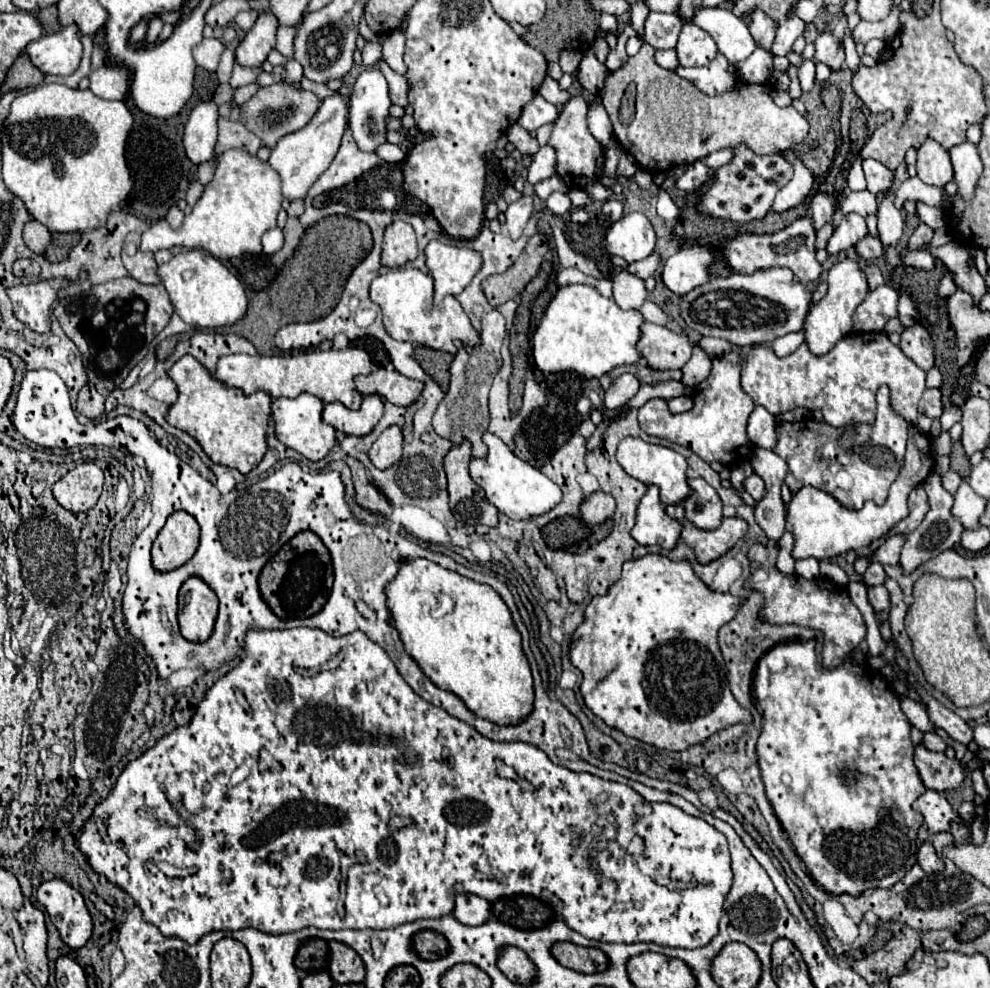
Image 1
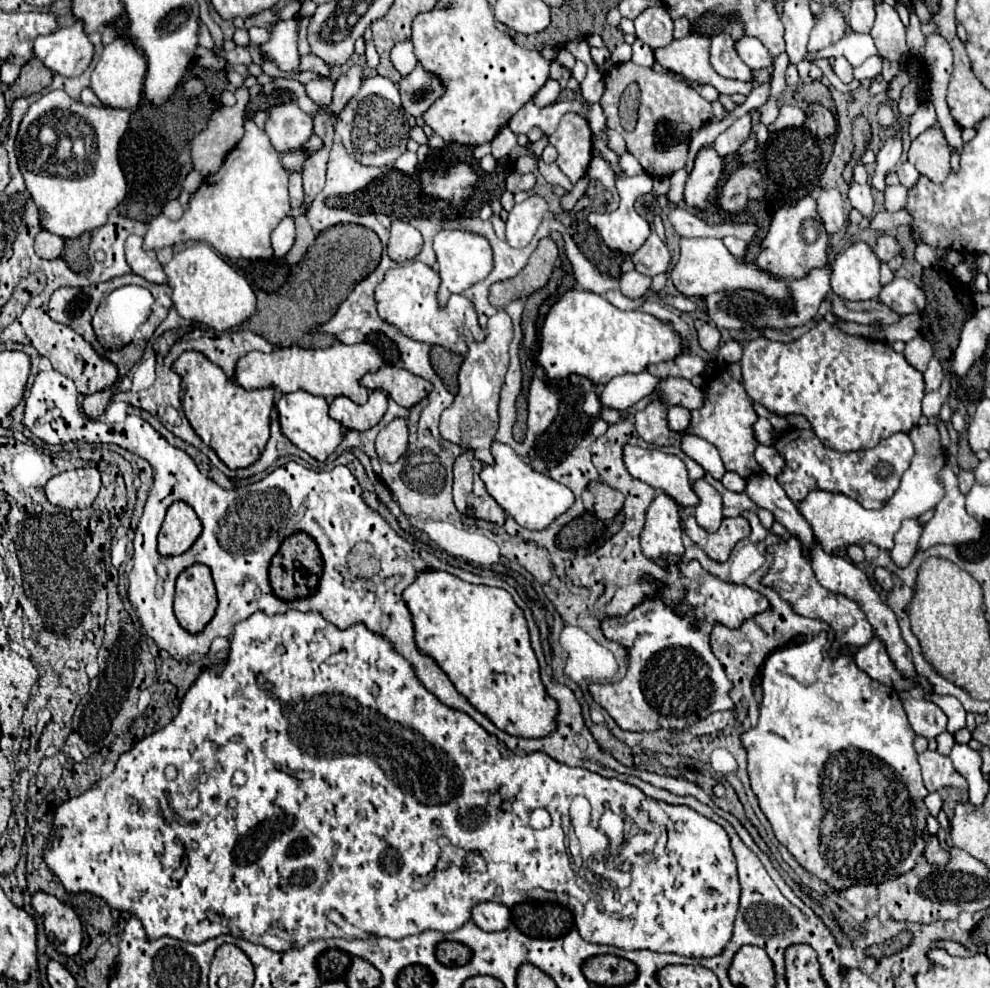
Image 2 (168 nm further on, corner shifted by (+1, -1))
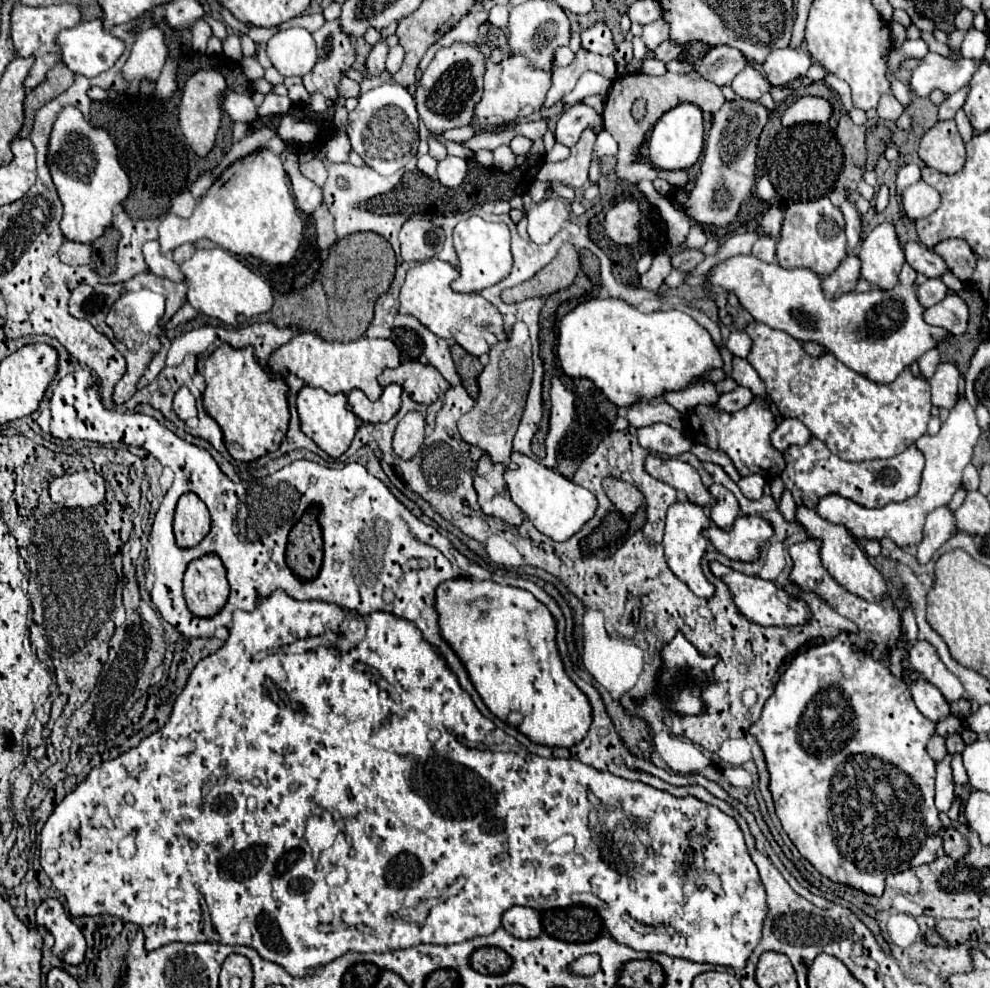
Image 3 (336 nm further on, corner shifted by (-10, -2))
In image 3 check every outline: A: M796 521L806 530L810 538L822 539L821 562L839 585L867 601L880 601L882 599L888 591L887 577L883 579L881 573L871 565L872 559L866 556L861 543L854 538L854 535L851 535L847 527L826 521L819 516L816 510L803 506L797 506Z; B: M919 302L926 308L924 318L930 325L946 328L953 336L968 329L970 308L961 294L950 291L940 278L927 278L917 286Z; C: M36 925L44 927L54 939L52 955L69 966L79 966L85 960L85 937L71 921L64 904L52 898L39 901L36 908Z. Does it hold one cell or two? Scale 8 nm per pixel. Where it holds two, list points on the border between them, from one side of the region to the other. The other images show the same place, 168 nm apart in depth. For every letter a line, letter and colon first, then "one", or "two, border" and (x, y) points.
A: one
B: two, border (950, 291), (939, 302), (926, 308)
C: one

